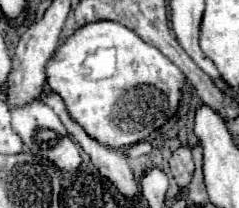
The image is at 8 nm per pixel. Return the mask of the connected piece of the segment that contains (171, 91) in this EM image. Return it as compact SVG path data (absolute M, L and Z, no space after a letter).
M116 21L80 27L52 55L46 77L50 89L64 99L72 119L96 141L114 149L146 139L174 117L186 83L184 73L168 57Z

